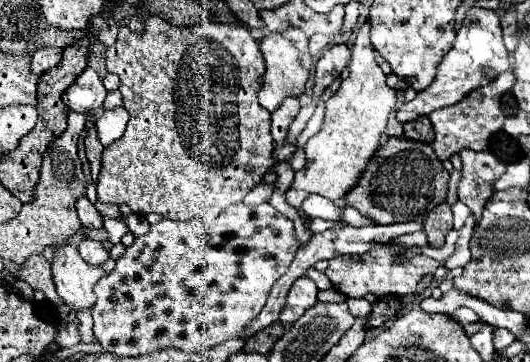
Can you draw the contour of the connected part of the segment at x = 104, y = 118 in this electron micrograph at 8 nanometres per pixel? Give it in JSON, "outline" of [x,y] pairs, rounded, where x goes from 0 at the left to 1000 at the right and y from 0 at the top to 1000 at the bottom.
{"outline":[[[234,293],[196,304],[192,320],[181,331],[181,359],[185,359],[185,387],[223,387],[230,381],[238,343],[242,343],[242,304]]]}

